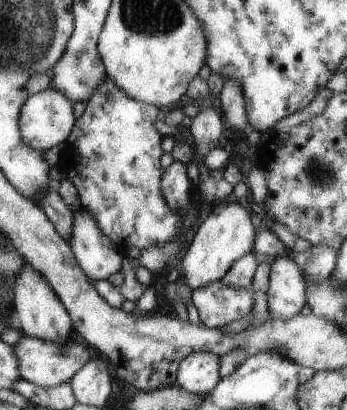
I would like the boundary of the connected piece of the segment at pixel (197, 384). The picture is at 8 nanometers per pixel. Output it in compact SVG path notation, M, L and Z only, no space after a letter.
M193 352L179 362L176 385L192 394L206 394L219 381L219 358L209 352Z

